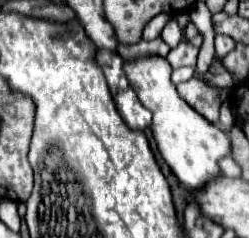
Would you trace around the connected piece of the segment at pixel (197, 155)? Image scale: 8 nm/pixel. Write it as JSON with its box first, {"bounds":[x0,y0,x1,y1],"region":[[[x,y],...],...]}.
{"bounds":[123,55,231,189],"region":[[[145,55],[133,61],[125,61],[123,67],[139,101],[153,113],[153,139],[163,161],[171,167],[177,179],[187,189],[201,189],[209,179],[219,177],[221,169],[217,161],[231,153],[231,141],[225,131],[221,131],[217,125],[211,125],[207,119],[201,119],[197,111],[187,107],[187,103],[179,97],[171,81],[171,65],[167,59],[159,55]]]}

